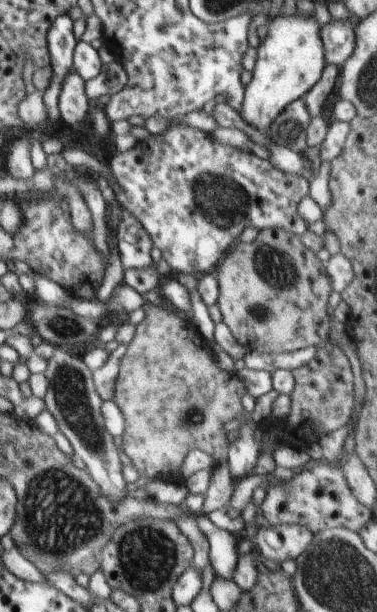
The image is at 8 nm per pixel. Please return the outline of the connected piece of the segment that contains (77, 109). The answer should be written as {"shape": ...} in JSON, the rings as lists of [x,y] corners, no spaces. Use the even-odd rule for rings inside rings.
{"shape":[[[73,69],[71,73],[67,73],[61,85],[57,107],[59,107],[61,122],[69,125],[77,125],[85,121],[87,112],[92,109],[92,104],[86,97],[84,80]]]}

